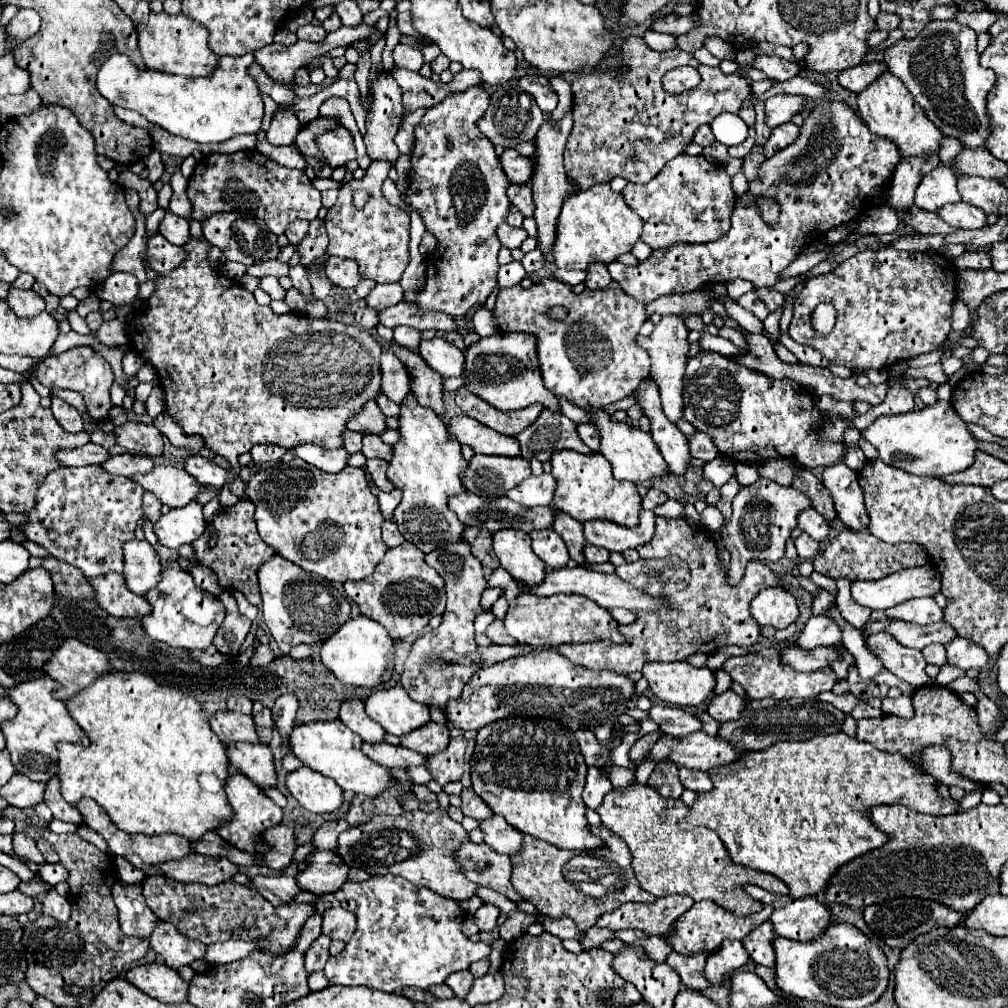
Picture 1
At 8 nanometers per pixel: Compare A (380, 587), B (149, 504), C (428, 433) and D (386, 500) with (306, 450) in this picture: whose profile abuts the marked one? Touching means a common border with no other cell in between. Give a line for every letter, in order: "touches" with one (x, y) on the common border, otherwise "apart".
A: apart
B: apart
C: apart
D: apart

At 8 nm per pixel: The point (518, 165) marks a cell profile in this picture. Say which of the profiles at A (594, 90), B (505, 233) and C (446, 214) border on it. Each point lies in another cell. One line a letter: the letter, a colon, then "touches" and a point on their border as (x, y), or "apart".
A: apart
B: apart
C: touches (503, 170)

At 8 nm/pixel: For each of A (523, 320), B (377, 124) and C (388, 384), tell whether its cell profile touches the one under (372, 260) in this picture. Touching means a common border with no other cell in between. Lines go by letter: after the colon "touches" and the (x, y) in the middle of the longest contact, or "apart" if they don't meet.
A: apart
B: touches (383, 159)
C: apart

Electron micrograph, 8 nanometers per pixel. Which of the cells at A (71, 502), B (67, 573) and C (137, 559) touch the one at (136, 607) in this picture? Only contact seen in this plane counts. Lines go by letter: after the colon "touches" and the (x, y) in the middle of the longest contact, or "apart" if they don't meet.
A: touches (106, 574)
B: touches (91, 588)
C: touches (130, 589)

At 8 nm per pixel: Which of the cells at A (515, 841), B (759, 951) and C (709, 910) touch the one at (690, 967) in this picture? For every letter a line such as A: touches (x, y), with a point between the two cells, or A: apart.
A: apart
B: apart
C: touches (689, 954)

